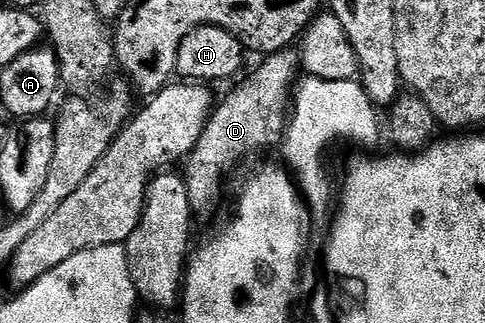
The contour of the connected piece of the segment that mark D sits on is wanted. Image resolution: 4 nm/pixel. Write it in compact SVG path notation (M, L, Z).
M291 50L272 52L260 60L263 61L259 69L248 80L240 79L240 84L214 107L197 146L186 157L187 172L184 171L182 177L187 183L189 206L196 217L207 216L218 206L223 196L223 179L227 172L238 166L239 160L254 152L280 147L280 137L288 125L289 105L297 84L295 75L300 75L301 65L298 55Z

